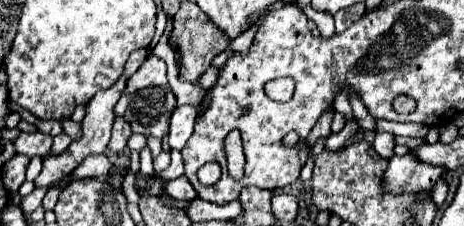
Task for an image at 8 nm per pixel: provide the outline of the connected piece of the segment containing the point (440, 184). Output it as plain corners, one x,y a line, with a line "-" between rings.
439,179
433,189
435,189
435,191
433,191
433,201
435,201
437,209
441,209
443,203
445,203
445,197
447,197
447,183
445,183
443,179

